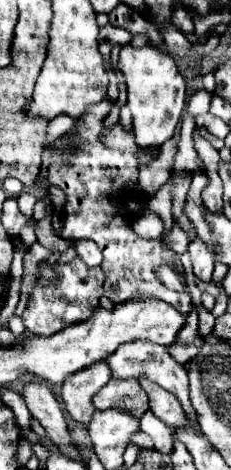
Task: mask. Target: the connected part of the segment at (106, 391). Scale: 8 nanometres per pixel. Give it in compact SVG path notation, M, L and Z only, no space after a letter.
M114 377L94 395L96 409L120 409L136 417L142 417L142 413L148 409L148 397L144 389L140 387L138 379L128 381L114 381Z

